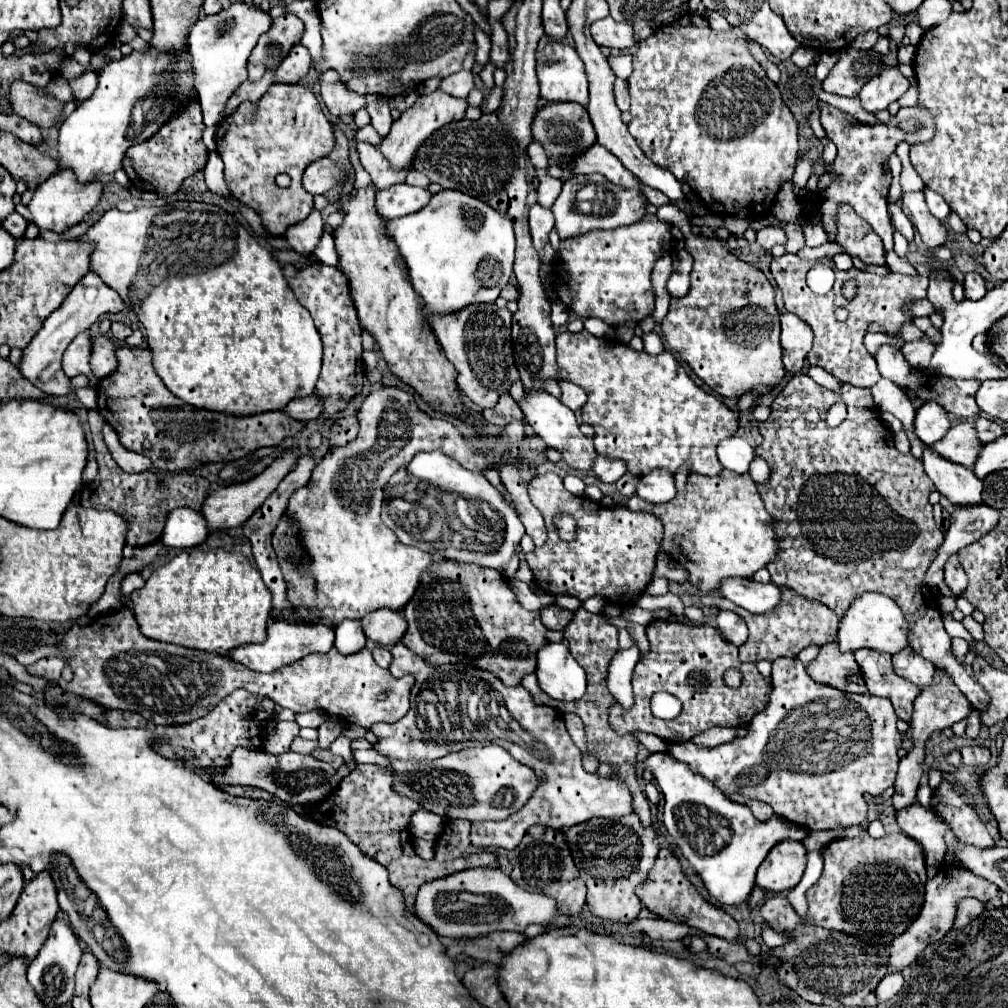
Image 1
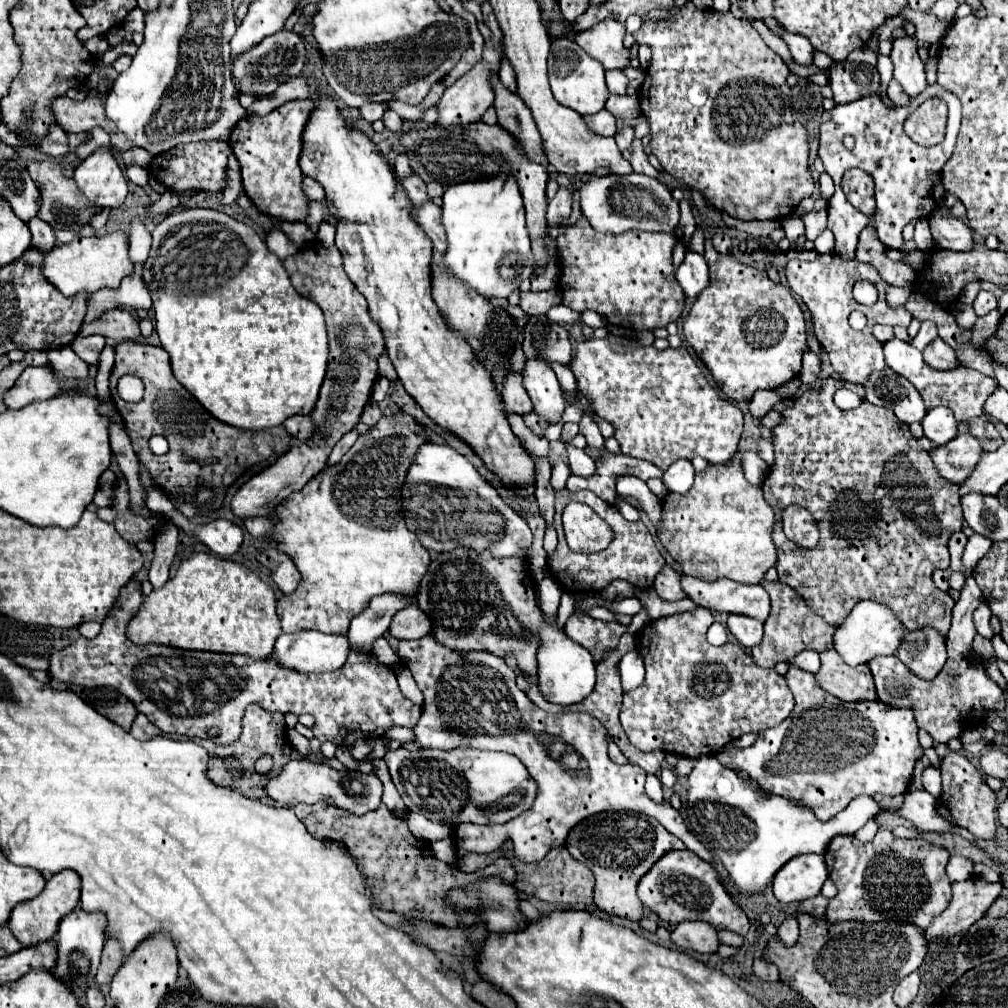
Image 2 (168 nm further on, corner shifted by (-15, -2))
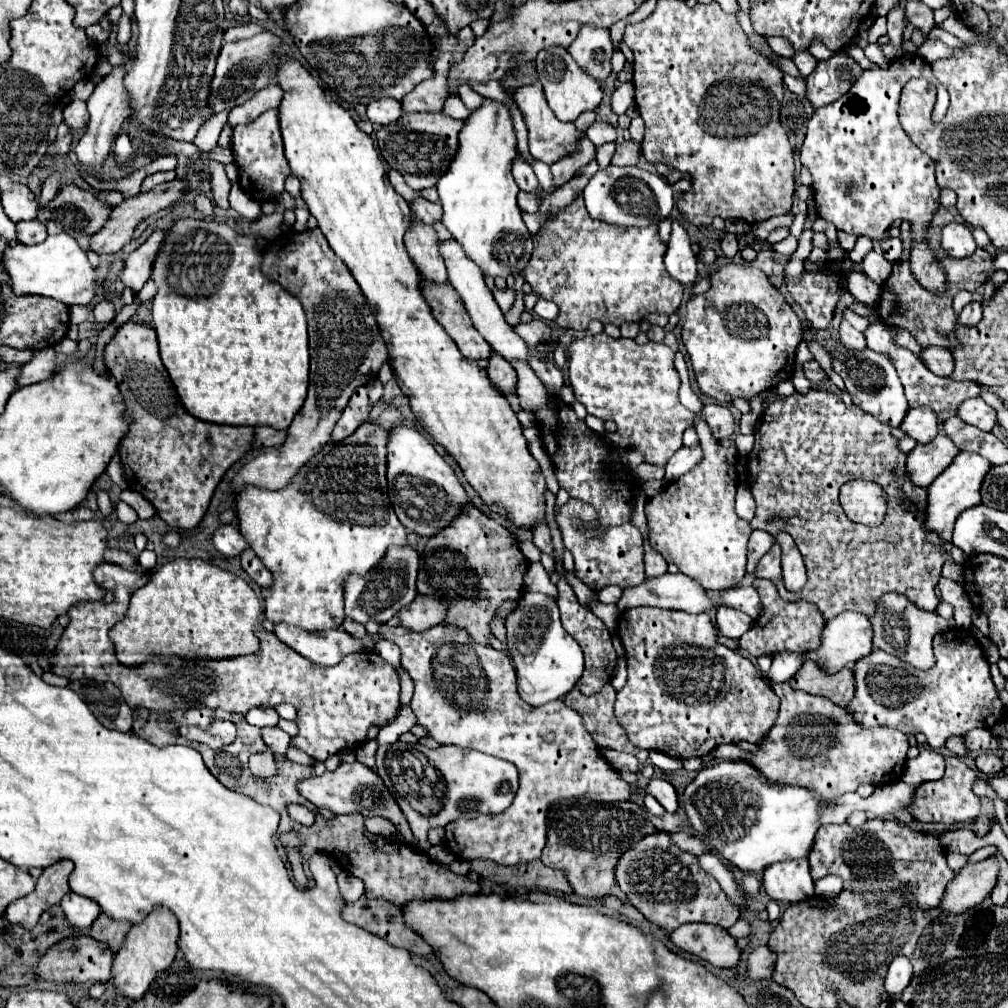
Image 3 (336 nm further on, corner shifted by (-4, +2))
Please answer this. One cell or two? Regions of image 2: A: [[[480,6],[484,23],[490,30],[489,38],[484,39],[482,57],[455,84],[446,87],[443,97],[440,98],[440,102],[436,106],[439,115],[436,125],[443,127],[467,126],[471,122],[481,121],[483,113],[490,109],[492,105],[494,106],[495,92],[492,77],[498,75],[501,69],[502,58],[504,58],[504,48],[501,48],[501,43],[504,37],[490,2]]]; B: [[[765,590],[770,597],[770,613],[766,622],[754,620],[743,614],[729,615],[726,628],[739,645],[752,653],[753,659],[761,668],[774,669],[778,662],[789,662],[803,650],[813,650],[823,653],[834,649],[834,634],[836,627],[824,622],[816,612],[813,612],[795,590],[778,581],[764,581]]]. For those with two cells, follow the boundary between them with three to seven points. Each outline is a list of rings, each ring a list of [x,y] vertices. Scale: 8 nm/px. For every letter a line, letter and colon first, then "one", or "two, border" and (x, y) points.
A: one
B: two, border (764, 622), (762, 638), (749, 650)

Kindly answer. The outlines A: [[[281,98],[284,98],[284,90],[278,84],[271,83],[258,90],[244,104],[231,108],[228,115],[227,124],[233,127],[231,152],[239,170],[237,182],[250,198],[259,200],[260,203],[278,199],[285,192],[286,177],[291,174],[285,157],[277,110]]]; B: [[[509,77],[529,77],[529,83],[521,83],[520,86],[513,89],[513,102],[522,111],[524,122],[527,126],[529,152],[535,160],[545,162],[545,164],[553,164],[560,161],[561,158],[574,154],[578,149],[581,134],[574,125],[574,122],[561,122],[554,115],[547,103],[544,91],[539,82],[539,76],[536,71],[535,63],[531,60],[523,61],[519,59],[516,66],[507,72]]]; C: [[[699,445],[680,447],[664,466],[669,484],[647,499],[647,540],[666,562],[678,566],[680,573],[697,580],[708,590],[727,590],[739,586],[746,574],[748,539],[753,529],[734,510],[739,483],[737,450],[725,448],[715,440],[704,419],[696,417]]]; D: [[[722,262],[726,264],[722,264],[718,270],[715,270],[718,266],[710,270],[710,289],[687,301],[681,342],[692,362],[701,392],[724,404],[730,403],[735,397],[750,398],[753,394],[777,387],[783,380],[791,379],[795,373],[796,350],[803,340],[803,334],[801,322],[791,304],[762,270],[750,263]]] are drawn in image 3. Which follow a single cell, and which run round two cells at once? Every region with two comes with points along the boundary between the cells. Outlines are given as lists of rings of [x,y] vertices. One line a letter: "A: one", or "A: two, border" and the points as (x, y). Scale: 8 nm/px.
A: two, border (276, 109), (274, 107), (266, 109), (253, 120), (236, 124), (233, 127)
B: one
C: two, border (699, 444), (702, 453), (701, 460), (669, 483)
D: one

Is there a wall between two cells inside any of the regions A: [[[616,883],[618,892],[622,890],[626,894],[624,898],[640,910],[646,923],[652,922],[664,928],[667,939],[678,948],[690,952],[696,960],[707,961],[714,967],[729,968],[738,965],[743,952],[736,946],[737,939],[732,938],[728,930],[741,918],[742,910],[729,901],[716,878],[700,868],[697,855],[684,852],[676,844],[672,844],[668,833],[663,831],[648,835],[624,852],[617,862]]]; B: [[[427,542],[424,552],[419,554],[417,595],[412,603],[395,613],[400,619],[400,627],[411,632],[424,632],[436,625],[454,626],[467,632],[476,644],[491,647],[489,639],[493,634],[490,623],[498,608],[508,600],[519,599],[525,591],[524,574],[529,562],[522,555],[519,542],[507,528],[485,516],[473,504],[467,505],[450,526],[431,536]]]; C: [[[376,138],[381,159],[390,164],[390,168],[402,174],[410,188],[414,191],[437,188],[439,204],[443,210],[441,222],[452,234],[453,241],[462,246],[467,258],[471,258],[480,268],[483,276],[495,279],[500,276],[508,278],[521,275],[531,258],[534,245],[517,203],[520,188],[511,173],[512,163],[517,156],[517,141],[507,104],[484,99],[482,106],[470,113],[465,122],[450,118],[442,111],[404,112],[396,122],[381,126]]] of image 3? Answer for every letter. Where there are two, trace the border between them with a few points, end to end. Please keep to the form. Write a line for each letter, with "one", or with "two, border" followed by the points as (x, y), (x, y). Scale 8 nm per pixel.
A: two, border (727, 931), (716, 924), (691, 921), (681, 924), (667, 934)
B: two, border (417, 594), (436, 596), (445, 604), (446, 611), (441, 624)
C: two, border (465, 122), (458, 133), (458, 147), (453, 160), (435, 186)

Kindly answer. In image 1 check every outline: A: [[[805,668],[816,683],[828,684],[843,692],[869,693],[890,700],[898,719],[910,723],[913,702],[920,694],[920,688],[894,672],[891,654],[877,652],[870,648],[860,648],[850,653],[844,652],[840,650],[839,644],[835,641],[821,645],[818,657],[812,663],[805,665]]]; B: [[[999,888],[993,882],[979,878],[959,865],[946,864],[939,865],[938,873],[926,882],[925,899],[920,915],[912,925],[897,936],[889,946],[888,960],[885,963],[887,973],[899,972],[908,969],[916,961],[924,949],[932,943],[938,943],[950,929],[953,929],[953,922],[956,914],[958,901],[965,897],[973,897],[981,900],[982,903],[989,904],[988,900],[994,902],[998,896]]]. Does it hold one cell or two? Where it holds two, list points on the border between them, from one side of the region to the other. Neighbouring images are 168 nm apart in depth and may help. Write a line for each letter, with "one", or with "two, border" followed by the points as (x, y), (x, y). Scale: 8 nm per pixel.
A: two, border (853, 652), (854, 659), (868, 692)
B: one

